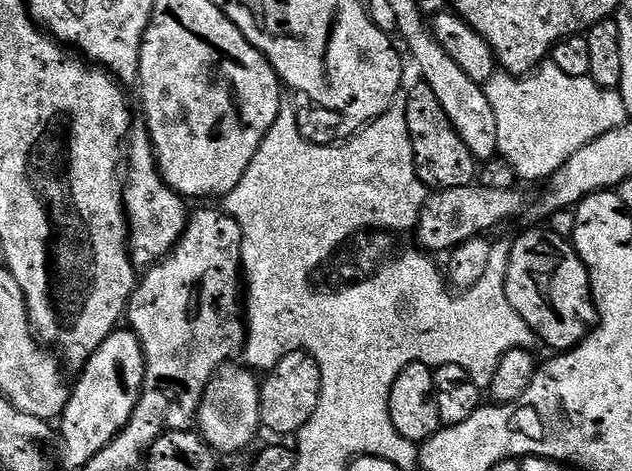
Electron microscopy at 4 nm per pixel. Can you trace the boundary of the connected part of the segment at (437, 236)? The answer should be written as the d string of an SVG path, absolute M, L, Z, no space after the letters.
M451 184L440 194L432 193L423 205L419 217L418 245L424 251L445 250L451 252L456 246L465 244L471 238L487 236L490 230L498 228L502 222L515 218L526 211L529 201L519 188L485 188L481 184Z

